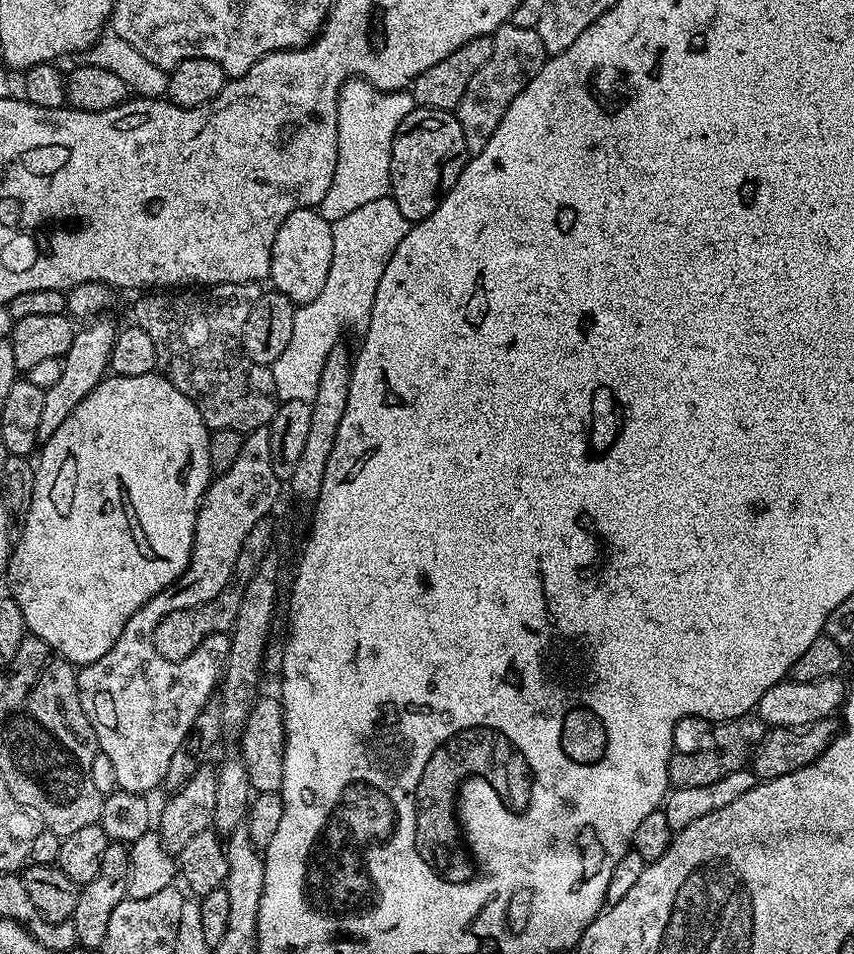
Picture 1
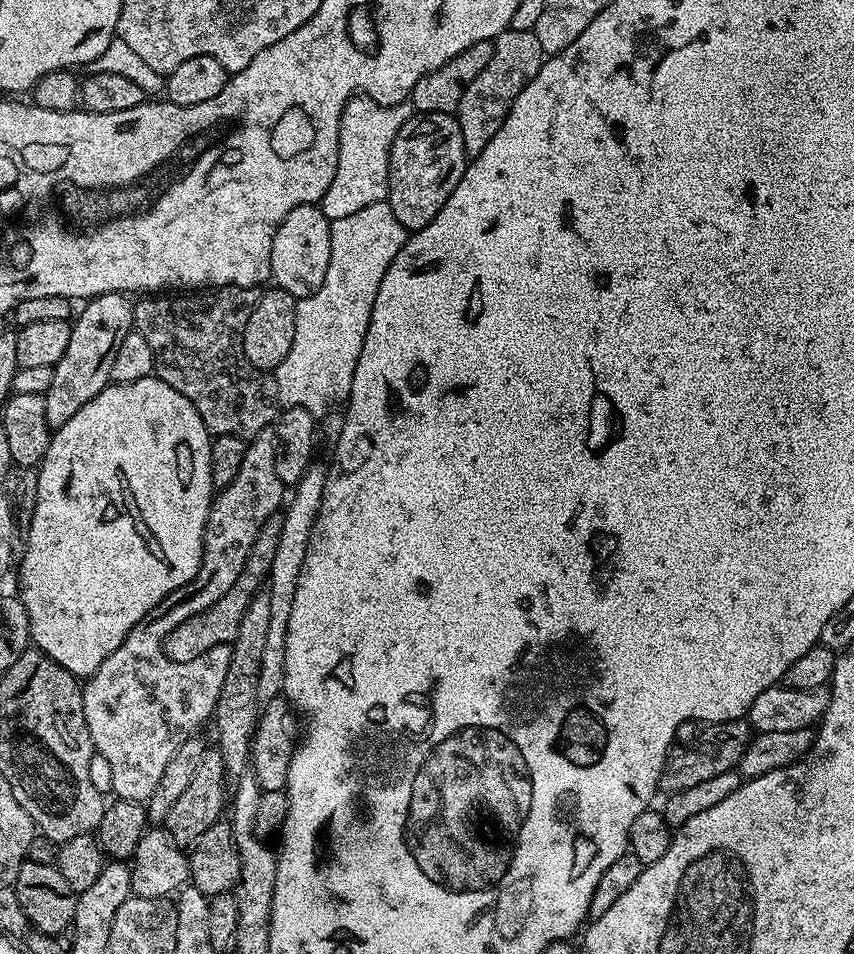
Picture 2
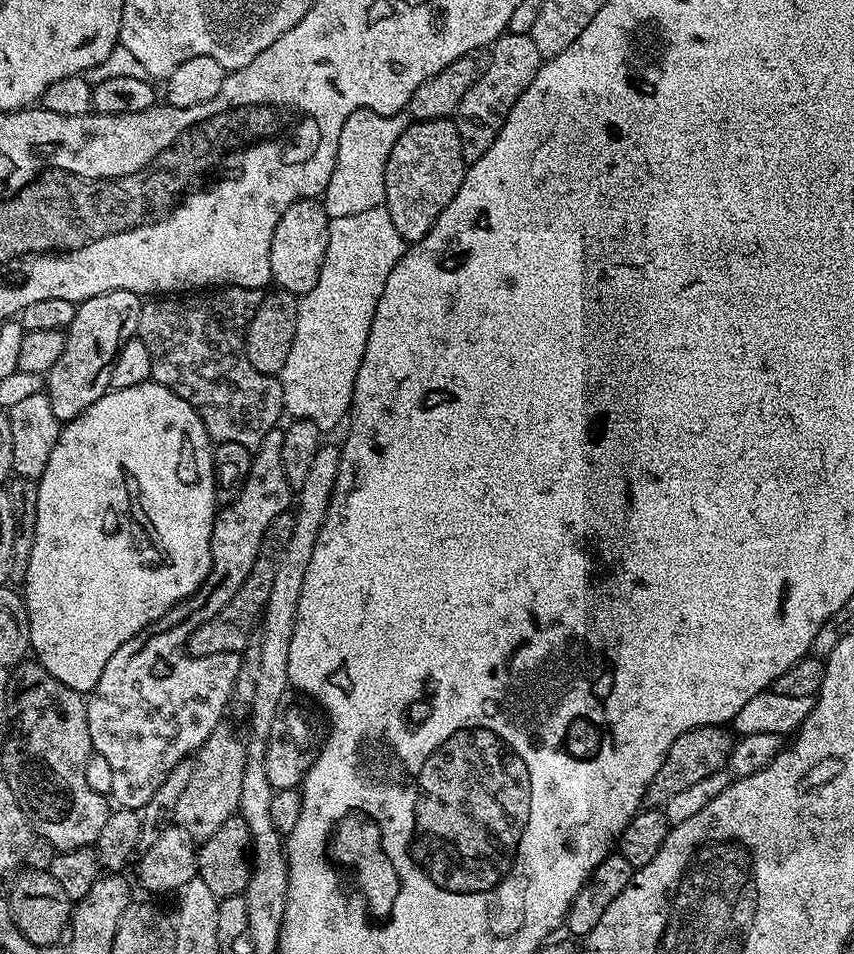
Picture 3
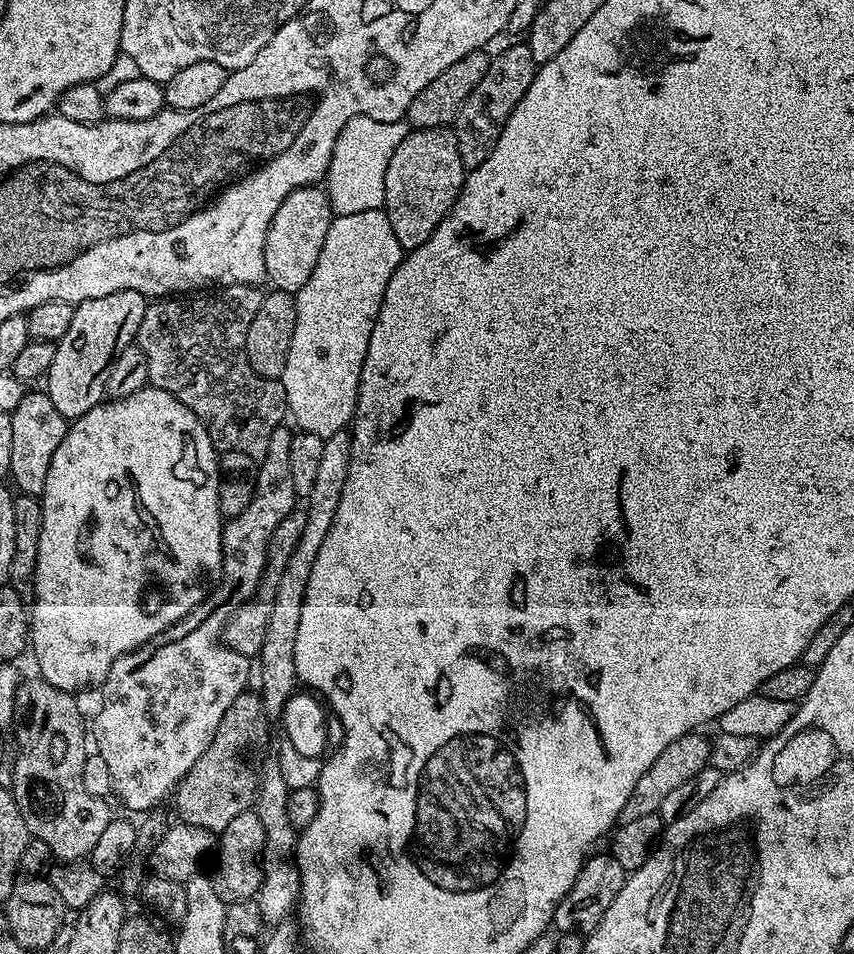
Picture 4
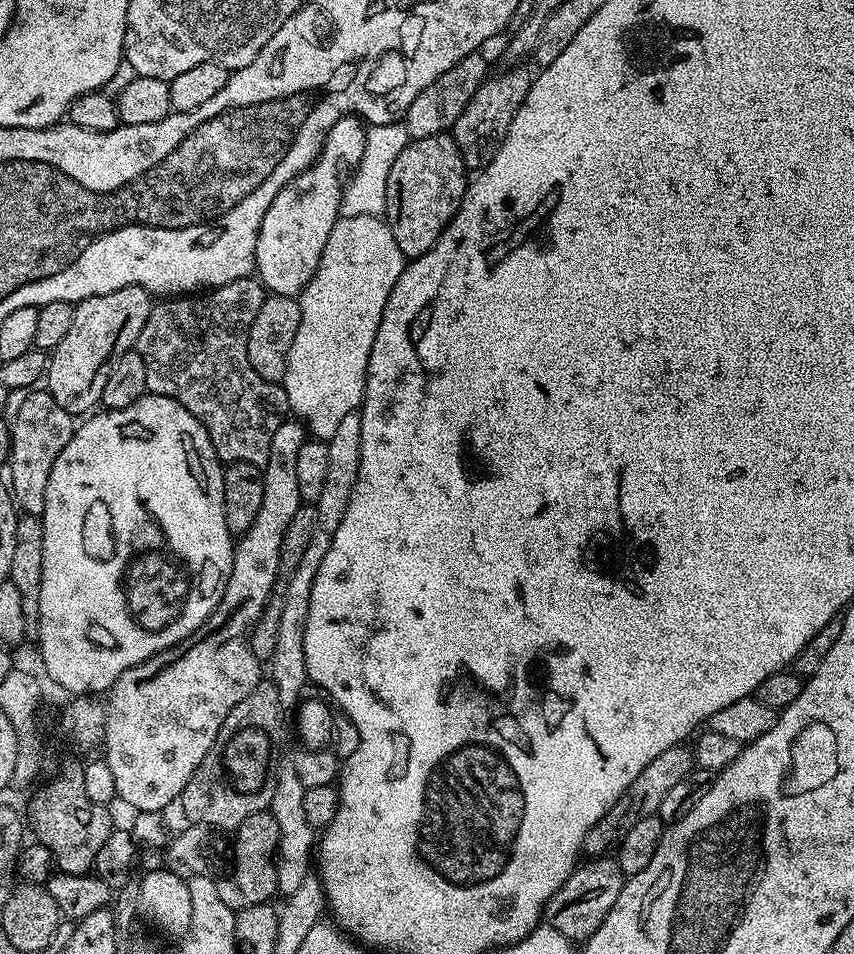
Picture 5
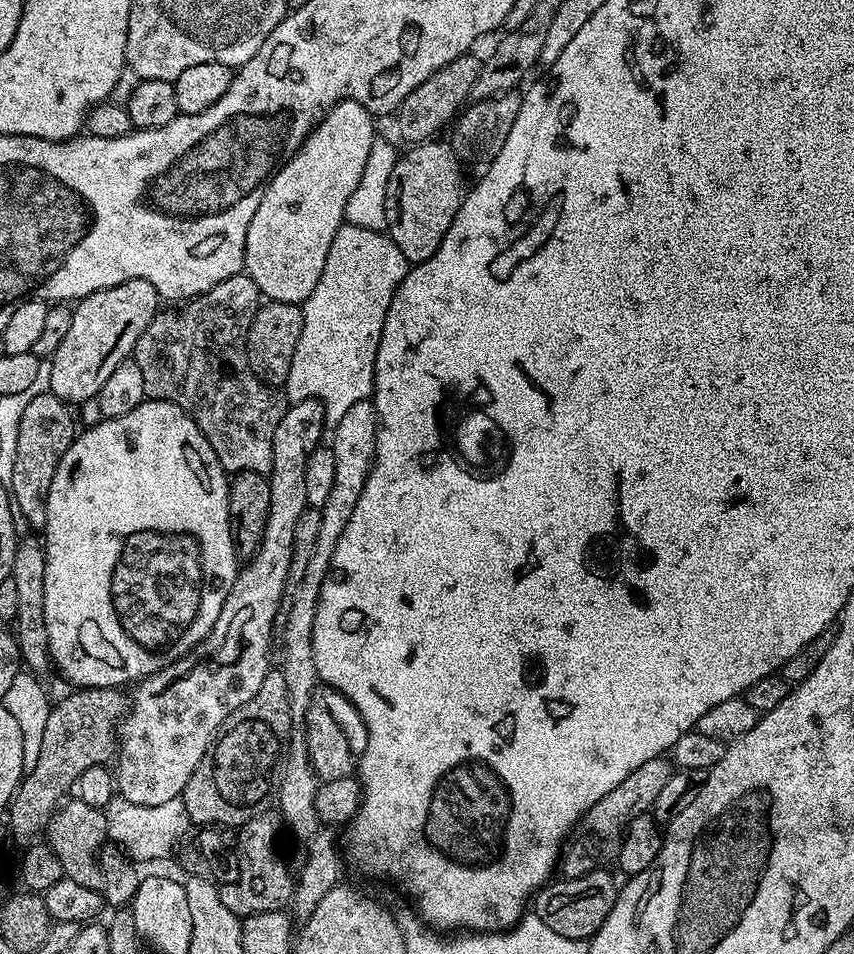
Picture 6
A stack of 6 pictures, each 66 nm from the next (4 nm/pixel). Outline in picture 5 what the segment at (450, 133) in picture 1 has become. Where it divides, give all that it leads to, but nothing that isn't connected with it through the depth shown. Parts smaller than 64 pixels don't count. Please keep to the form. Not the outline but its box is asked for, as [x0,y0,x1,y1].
[384,132,469,258]

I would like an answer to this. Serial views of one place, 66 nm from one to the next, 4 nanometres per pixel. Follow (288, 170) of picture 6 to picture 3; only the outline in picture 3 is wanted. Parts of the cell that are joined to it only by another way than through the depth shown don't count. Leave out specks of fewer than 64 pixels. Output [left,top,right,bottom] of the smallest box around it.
[270,199,328,294]

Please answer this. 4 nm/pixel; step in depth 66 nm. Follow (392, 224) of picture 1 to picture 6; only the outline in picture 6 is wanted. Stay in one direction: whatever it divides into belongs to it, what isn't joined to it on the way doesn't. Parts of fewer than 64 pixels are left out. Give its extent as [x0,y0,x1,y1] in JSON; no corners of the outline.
[282,222,409,430]

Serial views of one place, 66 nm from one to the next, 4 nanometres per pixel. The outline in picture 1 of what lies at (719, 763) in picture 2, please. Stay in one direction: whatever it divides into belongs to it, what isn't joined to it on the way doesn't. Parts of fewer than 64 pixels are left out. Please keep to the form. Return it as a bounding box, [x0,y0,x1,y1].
[668,714,766,788]

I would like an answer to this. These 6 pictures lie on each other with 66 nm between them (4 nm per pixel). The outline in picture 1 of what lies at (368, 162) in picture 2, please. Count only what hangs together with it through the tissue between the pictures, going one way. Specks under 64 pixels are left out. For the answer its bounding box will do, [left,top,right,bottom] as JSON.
[318,78,413,222]

